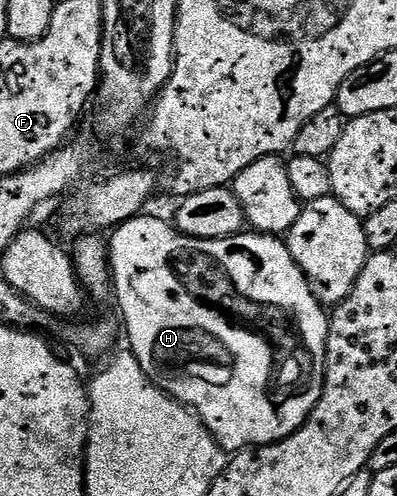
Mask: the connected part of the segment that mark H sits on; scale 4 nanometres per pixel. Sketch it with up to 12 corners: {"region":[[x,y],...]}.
{"region":[[148,214],[107,245],[138,366],[225,453],[324,389],[287,243]]}

